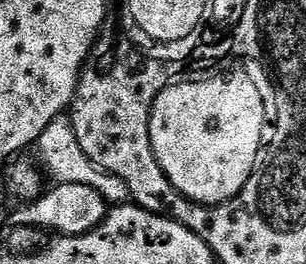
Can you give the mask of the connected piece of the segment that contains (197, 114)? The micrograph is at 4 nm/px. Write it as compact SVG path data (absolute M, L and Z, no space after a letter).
M197 80L195 82L172 82L164 91L156 97L151 106L151 120L149 121L149 137L153 145L153 153L157 157L157 161L161 165L161 169L166 173L168 181L183 194L184 197L190 199L192 203L202 203L204 205L224 205L230 201L234 195L239 195L243 191L243 186L252 179L256 174L255 162L261 155L259 148L259 123L262 119L260 111L257 109L257 96L250 87L250 83L242 81L231 81L226 83L223 80Z

